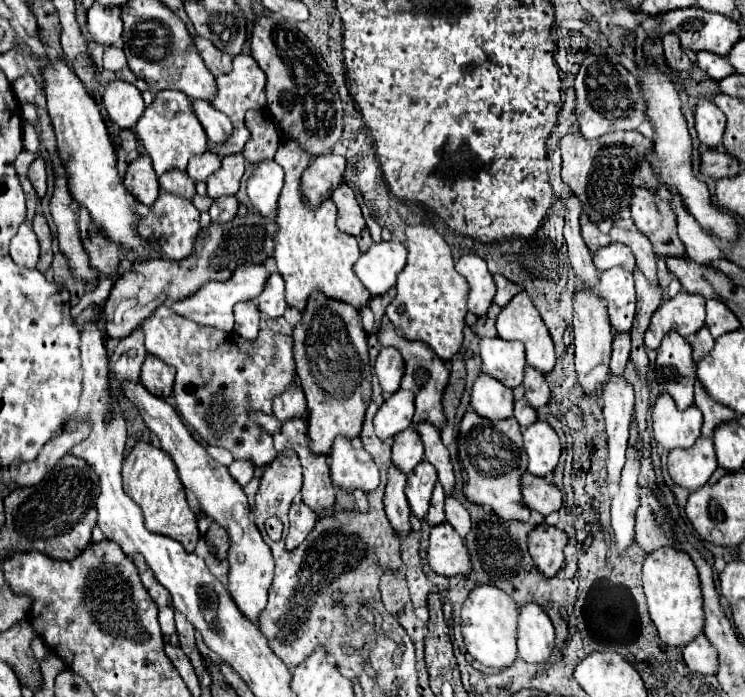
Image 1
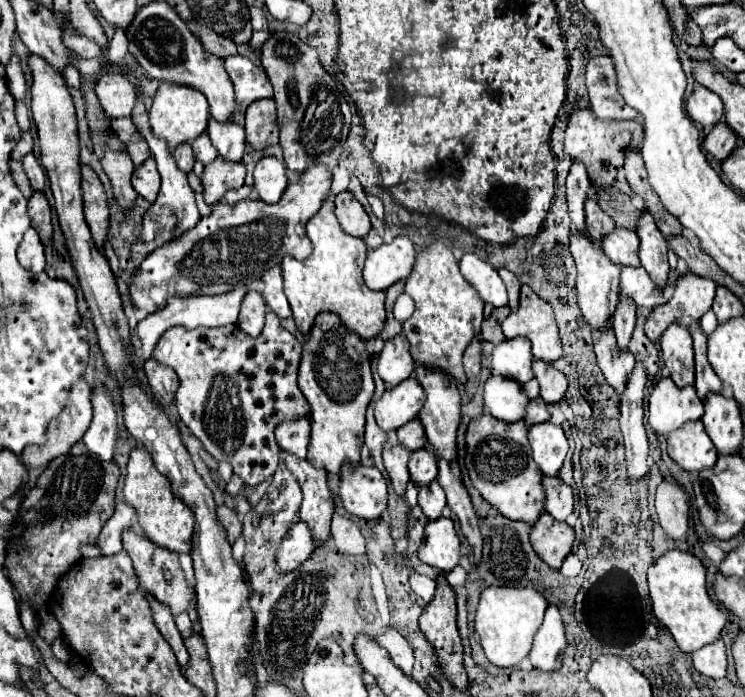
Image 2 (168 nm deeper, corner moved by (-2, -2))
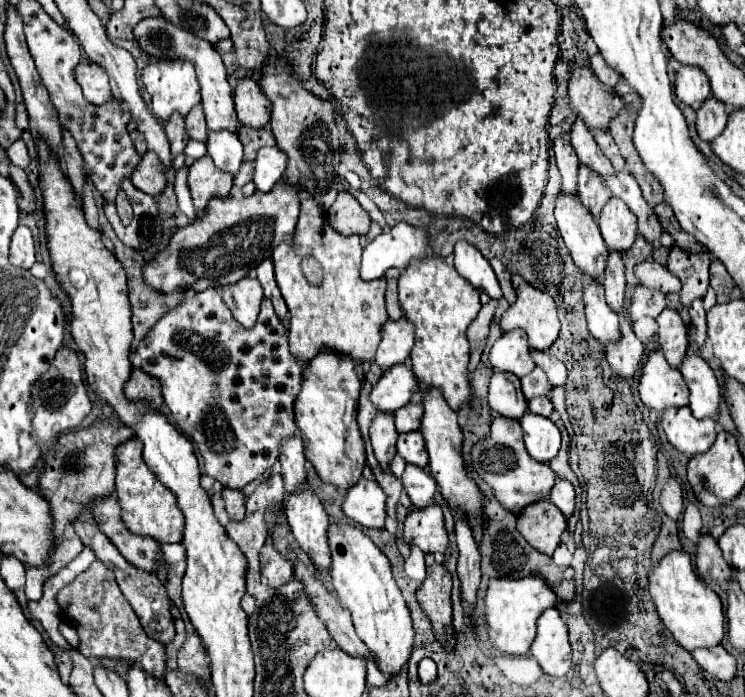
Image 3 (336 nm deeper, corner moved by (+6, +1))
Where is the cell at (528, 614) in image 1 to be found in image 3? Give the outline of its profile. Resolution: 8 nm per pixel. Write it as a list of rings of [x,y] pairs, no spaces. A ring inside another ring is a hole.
[[[548,609],[538,619],[538,635],[530,647],[530,655],[540,663],[546,675],[564,677],[572,665],[572,649],[568,627],[558,609]]]

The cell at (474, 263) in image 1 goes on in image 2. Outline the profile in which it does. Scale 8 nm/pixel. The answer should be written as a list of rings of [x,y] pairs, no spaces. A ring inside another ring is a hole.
[[[464,254],[460,260],[460,270],[486,304],[492,304],[494,308],[506,306],[506,286],[498,272],[486,260],[478,258],[476,254]]]

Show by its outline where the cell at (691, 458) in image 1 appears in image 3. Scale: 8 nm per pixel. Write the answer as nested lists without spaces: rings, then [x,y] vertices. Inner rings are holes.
[[[688,407],[664,411],[662,427],[668,441],[686,455],[708,451],[716,439],[716,419],[696,419]]]

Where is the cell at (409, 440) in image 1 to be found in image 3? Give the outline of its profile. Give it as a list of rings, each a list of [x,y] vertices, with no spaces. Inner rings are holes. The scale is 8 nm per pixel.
[[[408,403],[408,407],[402,407],[400,411],[396,411],[396,429],[400,433],[408,433],[408,431],[416,431],[420,427],[420,419],[424,415],[422,405],[416,403]]]

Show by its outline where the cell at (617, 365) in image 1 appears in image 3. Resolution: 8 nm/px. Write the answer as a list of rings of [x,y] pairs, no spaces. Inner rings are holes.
[[[610,251],[608,253],[608,267],[604,269],[604,283],[606,287],[606,301],[614,311],[620,311],[624,305],[624,263],[622,263],[622,253],[620,251]]]

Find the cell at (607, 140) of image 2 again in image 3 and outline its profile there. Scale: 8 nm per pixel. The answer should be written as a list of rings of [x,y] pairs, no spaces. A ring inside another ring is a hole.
[[[588,63],[572,69],[568,93],[574,115],[584,119],[590,129],[608,127],[608,123],[624,107],[624,101],[618,95],[612,95],[612,91],[608,91],[608,87],[604,87],[604,83],[592,75]]]

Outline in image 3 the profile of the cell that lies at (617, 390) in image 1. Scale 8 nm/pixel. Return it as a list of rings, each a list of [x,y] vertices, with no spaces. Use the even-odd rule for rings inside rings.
[[[584,283],[584,303],[586,303],[586,319],[588,329],[594,337],[598,337],[602,351],[606,351],[610,341],[620,337],[618,315],[608,307],[604,299],[602,283]]]

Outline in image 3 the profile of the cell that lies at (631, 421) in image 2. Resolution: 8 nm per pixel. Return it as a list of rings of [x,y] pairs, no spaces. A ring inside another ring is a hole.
[[[620,311],[620,333],[620,343],[612,343],[612,347],[608,347],[606,359],[618,375],[622,375],[624,379],[632,379],[644,357],[644,345],[634,335],[632,323],[624,315],[624,311]]]

